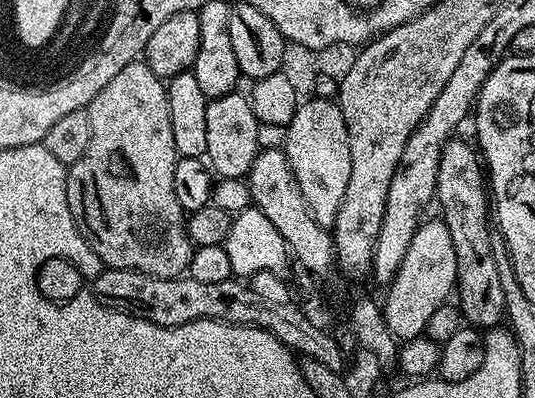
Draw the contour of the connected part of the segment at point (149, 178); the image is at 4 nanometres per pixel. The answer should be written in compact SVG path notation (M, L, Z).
M141 59L132 61L96 98L92 98L89 109L92 118L92 138L88 142L88 150L84 150L84 158L80 158L74 164L69 165L66 174L66 193L68 194L68 206L72 210L72 218L85 238L87 246L91 247L102 259L106 268L123 268L124 270L137 270L149 276L155 276L161 280L173 280L185 273L193 258L196 245L187 232L187 213L183 212L180 202L176 202L176 186L172 186L172 178L176 174L176 162L180 158L176 150L176 142L172 142L172 118L168 118L168 94L163 77L158 76Z

